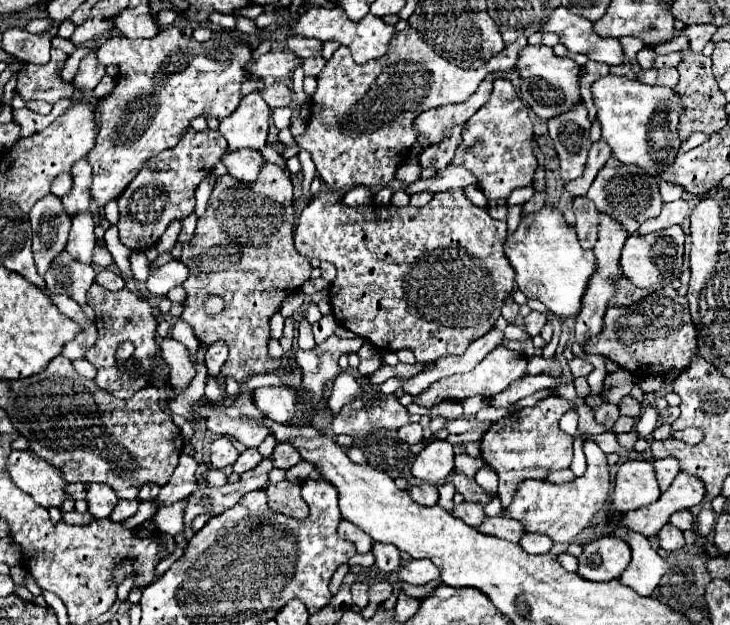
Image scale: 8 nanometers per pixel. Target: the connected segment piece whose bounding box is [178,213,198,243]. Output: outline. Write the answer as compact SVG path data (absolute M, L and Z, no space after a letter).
M192 213L192 215L188 215L186 219L182 219L182 223L184 223L184 227L182 227L182 233L180 233L180 237L178 237L178 241L180 243L188 243L188 239L192 239L192 235L194 235L196 229L196 215Z

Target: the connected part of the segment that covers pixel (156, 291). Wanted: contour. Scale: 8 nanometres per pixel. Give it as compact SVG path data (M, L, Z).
M172 259L170 263L158 267L156 271L150 271L150 277L146 281L146 289L152 295L166 295L172 287L182 285L188 279L188 267L184 263Z

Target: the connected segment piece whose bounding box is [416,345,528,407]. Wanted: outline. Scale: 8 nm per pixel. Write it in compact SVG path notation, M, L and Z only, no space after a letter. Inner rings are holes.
M504 345L496 347L496 351L490 351L480 365L476 365L470 373L460 373L460 375L452 375L452 377L446 377L446 379L440 379L436 383L432 383L432 387L428 387L424 393L420 393L416 397L416 403L422 405L422 407L430 407L434 403L440 403L444 399L454 399L454 401L464 401L468 397L474 397L474 395L480 395L484 399L492 399L496 393L504 391L512 381L520 379L526 375L526 367L528 367L528 361L522 353L518 351L512 351Z

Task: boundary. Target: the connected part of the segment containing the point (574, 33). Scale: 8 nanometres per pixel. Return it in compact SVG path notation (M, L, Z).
M558 7L552 13L550 21L542 27L542 33L546 31L558 33L560 43L572 53L584 53L592 61L600 61L606 65L624 65L624 51L620 39L604 39L596 35L588 19L572 15L566 7Z

